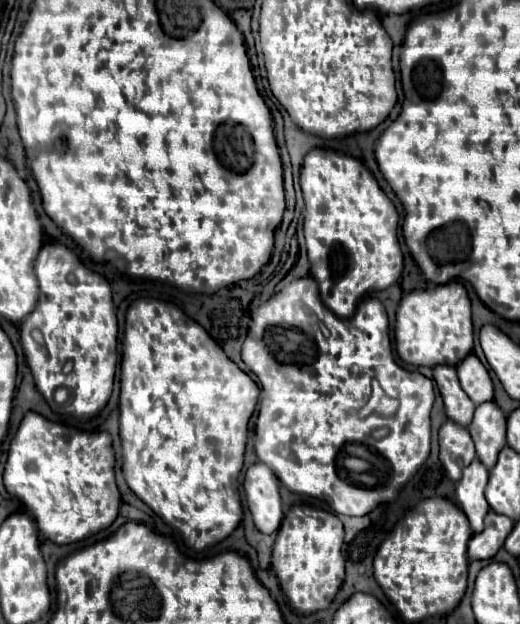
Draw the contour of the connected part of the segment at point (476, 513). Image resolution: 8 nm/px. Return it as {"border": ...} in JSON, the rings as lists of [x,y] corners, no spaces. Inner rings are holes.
{"border":[[[473,459],[471,465],[467,465],[463,469],[463,475],[455,485],[457,503],[465,511],[467,519],[471,523],[471,529],[475,533],[483,531],[483,519],[489,511],[489,503],[483,495],[487,479],[489,479],[487,467],[483,467],[483,463],[479,463],[479,459]]]}

